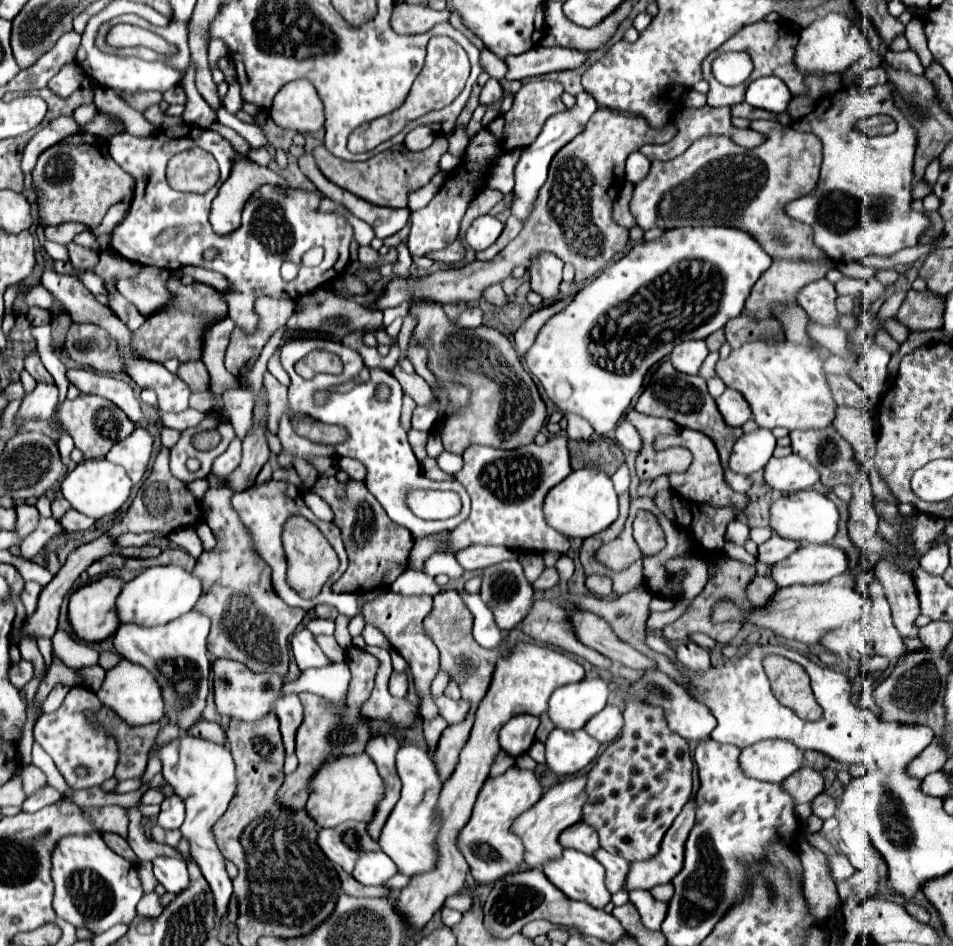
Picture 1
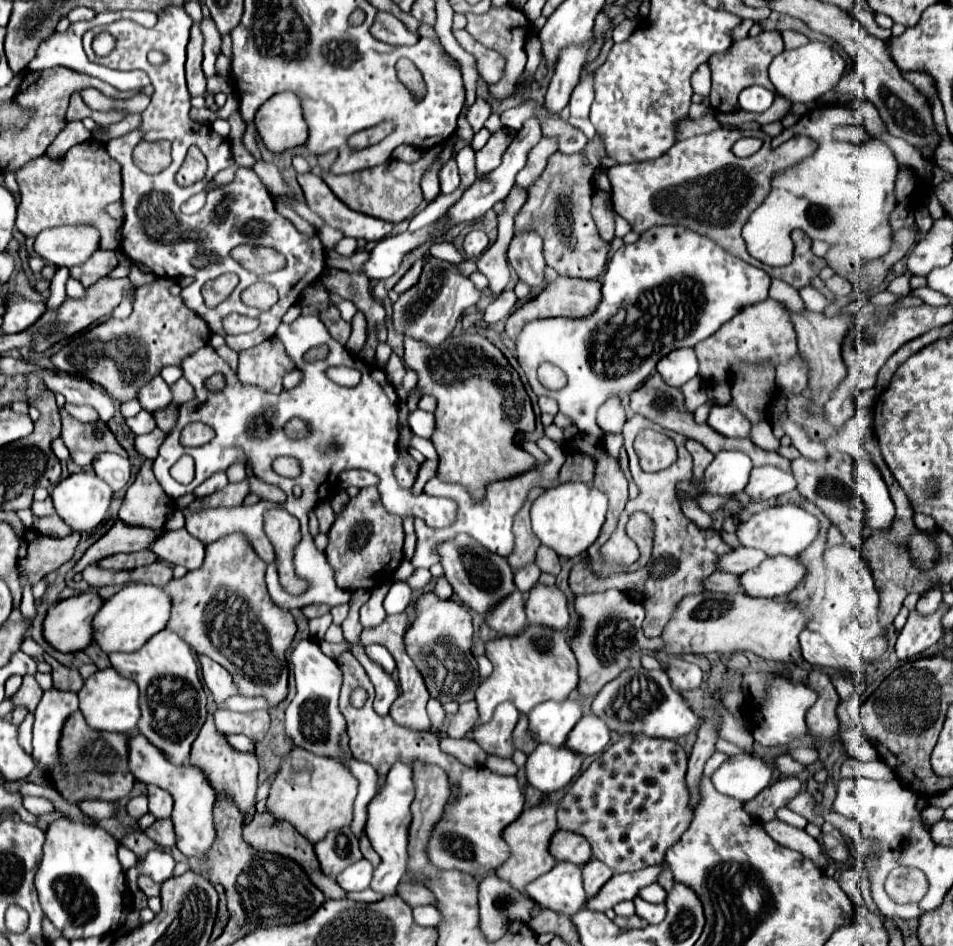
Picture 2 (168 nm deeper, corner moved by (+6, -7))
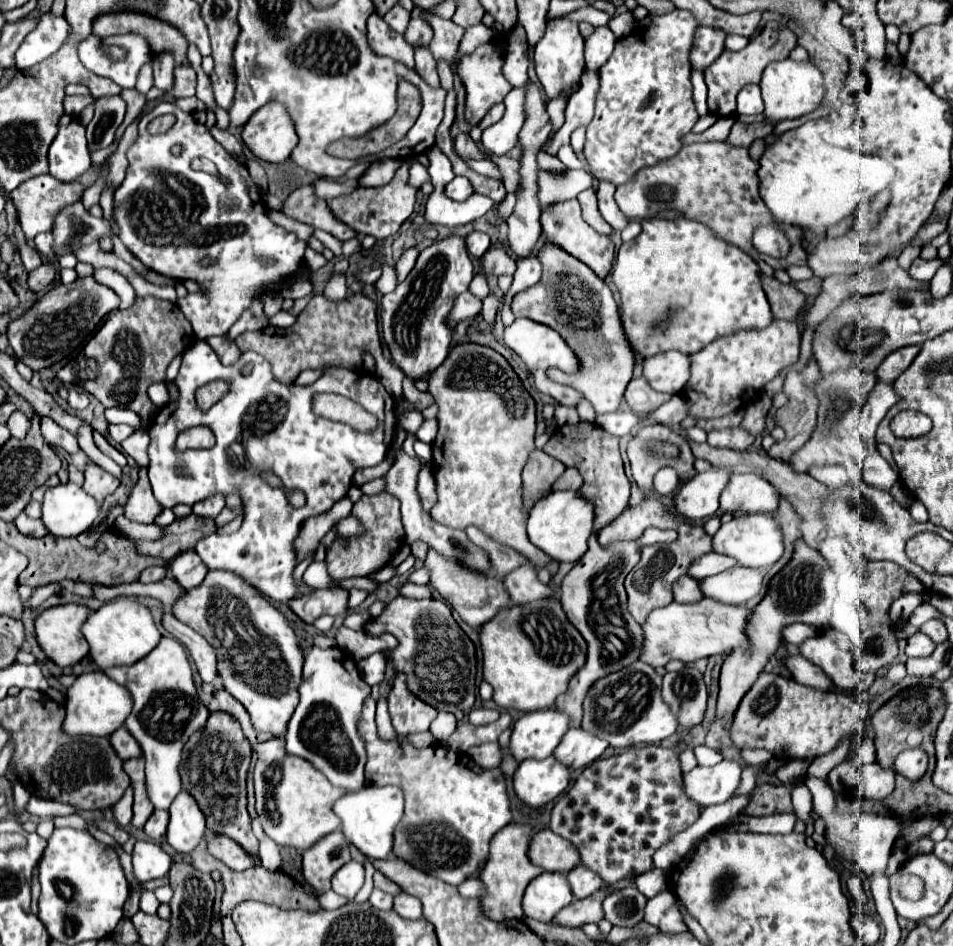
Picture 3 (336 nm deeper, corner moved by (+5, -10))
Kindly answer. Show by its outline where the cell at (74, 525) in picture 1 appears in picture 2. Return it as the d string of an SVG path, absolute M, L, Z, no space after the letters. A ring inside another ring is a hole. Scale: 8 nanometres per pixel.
M50 515L50 517L36 517L34 519L34 529L42 535L48 537L68 537L72 533L72 529L58 517L58 515Z

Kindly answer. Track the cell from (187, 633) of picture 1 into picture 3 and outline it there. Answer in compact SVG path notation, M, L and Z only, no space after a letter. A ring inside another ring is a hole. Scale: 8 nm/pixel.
M167 636L149 652L131 666L119 666L105 670L109 678L125 686L133 698L133 710L125 720L125 728L139 742L145 756L145 774L147 774L147 792L155 808L167 810L175 796L181 792L179 780L179 762L181 750L187 738L205 726L209 710L197 698L197 690L191 676L191 666L185 654L185 648L175 638Z

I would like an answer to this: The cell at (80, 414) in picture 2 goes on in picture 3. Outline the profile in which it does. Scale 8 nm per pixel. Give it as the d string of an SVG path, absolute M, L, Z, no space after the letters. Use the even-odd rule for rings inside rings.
M93 462L87 464L83 490L89 492L89 496L93 496L97 502L103 502L105 496L113 494L117 486L119 486L119 480L117 480L115 476L111 476L111 474L105 472L105 470L101 470L101 468L99 468L97 464L93 464Z

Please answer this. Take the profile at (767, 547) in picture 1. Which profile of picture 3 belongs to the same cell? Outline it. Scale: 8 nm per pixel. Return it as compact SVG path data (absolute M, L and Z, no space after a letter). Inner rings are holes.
M709 552L709 554L703 554L701 558L693 560L693 566L689 566L689 576L693 578L707 578L707 576L713 576L713 574L719 574L723 570L729 570L737 566L737 562L729 556L723 556L723 554L715 554L715 552Z

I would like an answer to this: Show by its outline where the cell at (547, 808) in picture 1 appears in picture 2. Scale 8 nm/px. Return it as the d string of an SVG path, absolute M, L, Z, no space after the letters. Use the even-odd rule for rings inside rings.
M546 803L546 805L536 805L532 809L524 809L522 815L504 829L502 837L510 845L510 859L496 871L500 879L510 881L516 889L524 891L524 887L532 879L540 877L542 873L550 871L556 865L556 859L550 855L550 839L554 831L558 831L556 811L558 811L558 803Z

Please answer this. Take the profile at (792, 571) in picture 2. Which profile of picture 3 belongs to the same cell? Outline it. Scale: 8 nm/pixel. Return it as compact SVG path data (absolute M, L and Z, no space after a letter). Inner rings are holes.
M735 566L733 570L725 570L721 574L715 574L713 578L699 580L699 586L703 598L713 598L717 602L727 604L743 604L749 598L757 596L761 576L763 576L761 568Z

